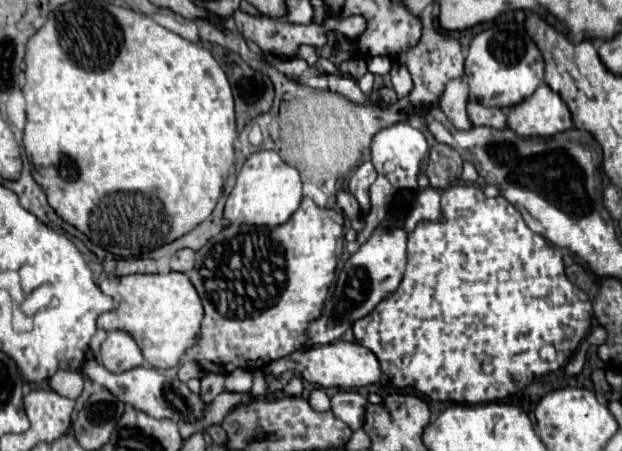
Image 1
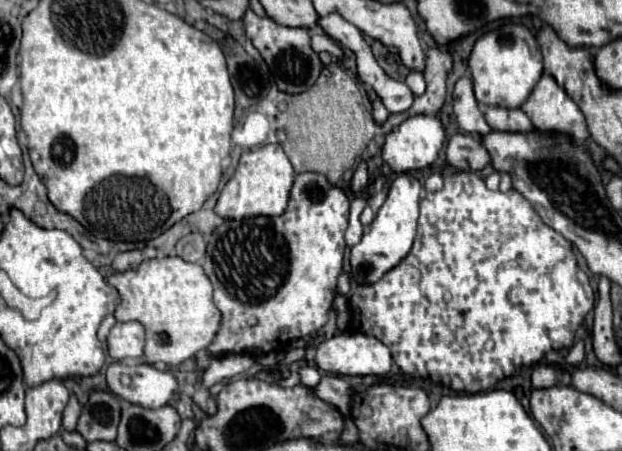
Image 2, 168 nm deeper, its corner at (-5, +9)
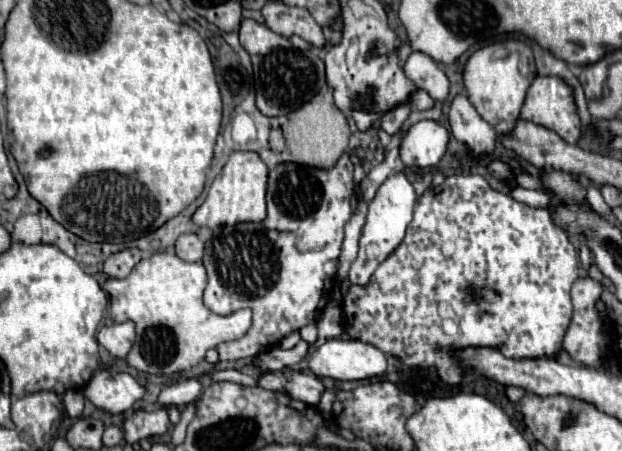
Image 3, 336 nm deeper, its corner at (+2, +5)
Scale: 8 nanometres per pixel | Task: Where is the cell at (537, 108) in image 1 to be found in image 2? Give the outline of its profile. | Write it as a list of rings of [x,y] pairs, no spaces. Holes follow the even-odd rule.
[[[550,74],[540,78],[528,100],[522,104],[522,110],[540,132],[564,132],[570,134],[578,144],[590,138],[578,104],[570,100],[566,90],[560,88]]]

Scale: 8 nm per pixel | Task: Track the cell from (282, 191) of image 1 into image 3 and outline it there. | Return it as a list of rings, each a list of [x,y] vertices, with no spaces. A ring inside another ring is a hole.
[[[233,152],[223,170],[213,180],[205,202],[195,210],[191,220],[197,226],[219,228],[239,222],[261,222],[265,220],[265,190],[267,190],[267,166],[255,152]]]

